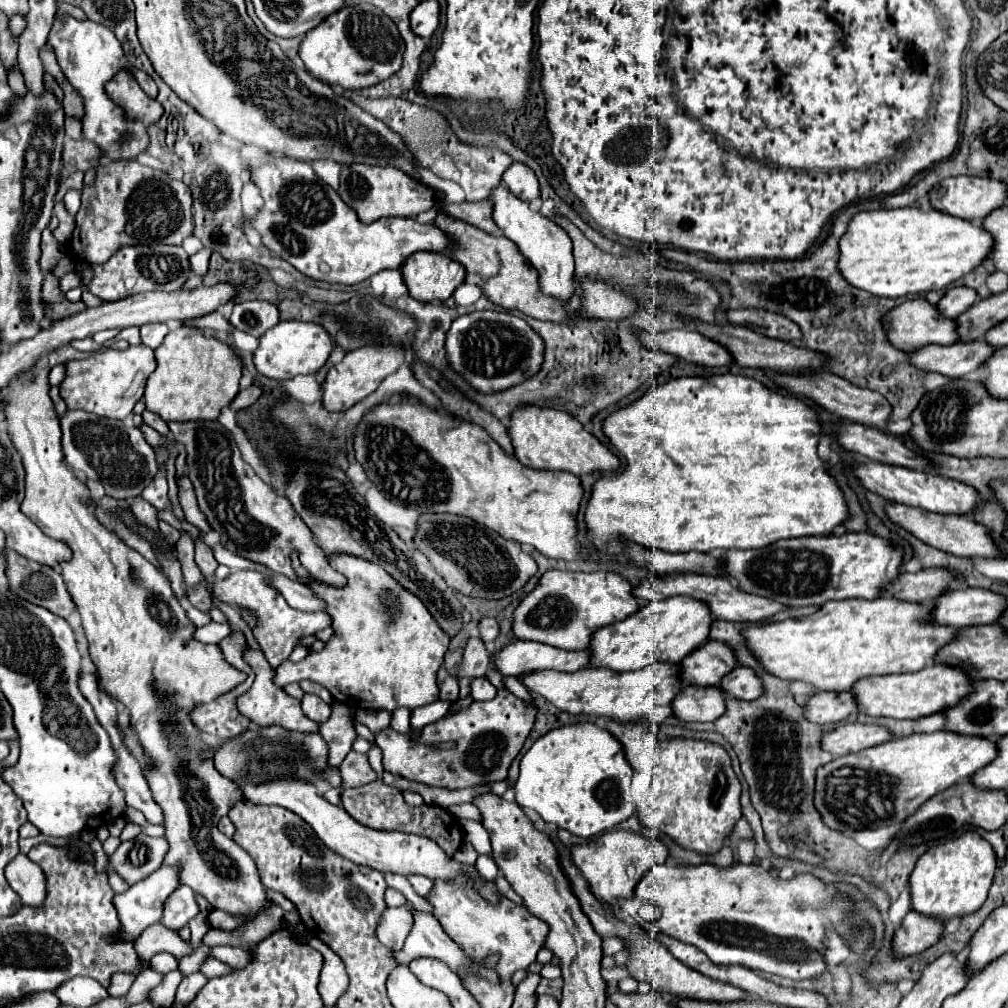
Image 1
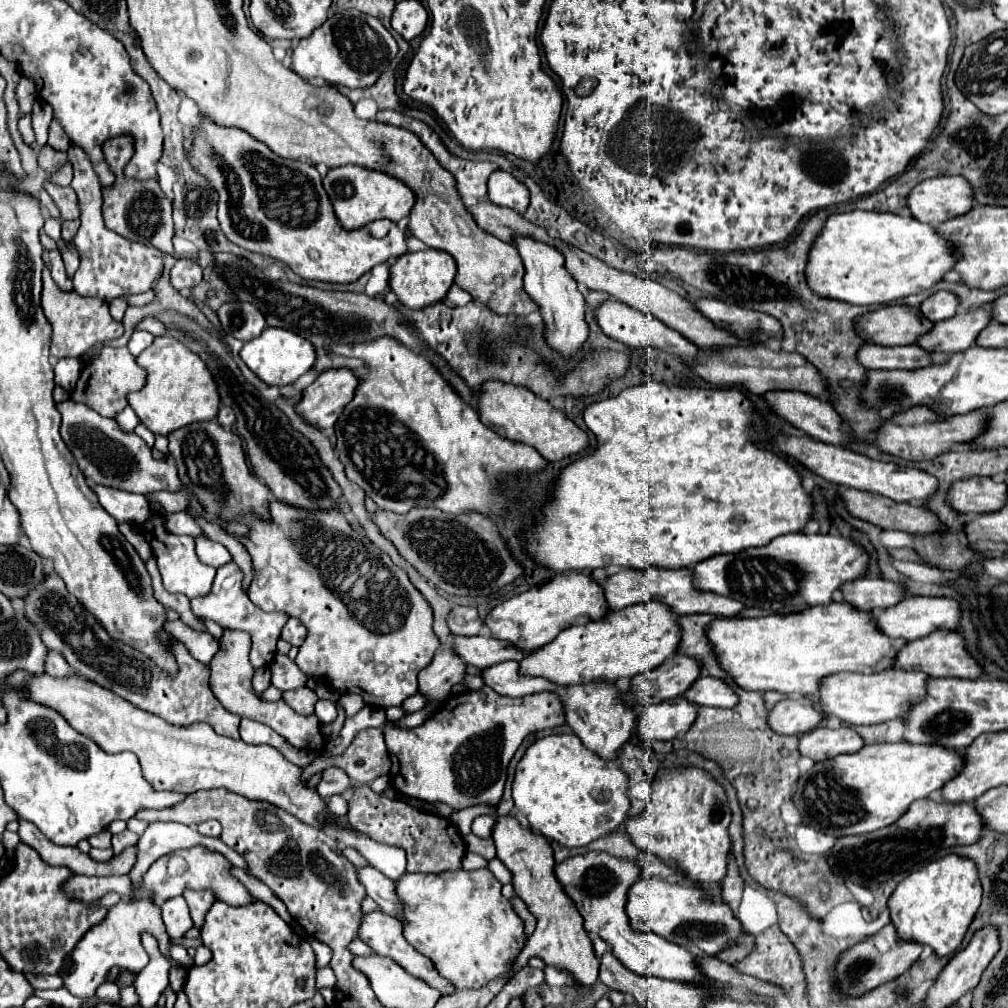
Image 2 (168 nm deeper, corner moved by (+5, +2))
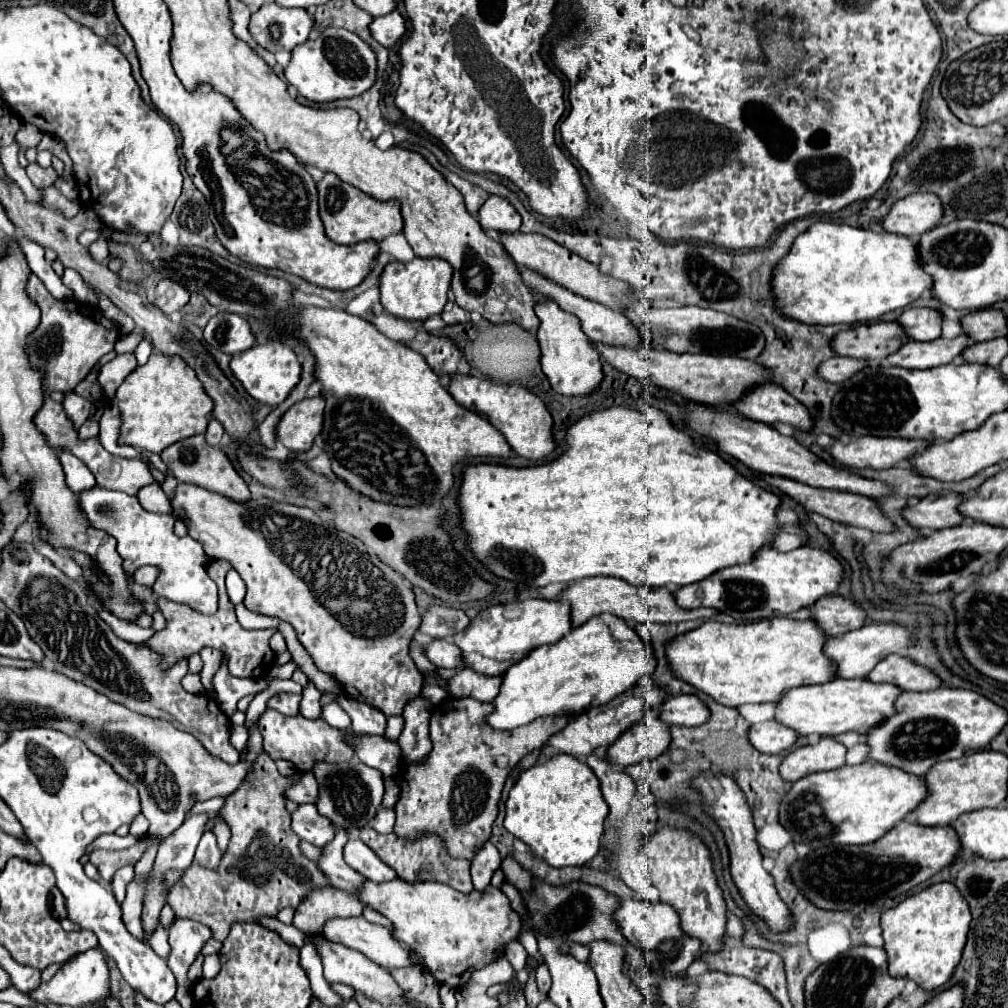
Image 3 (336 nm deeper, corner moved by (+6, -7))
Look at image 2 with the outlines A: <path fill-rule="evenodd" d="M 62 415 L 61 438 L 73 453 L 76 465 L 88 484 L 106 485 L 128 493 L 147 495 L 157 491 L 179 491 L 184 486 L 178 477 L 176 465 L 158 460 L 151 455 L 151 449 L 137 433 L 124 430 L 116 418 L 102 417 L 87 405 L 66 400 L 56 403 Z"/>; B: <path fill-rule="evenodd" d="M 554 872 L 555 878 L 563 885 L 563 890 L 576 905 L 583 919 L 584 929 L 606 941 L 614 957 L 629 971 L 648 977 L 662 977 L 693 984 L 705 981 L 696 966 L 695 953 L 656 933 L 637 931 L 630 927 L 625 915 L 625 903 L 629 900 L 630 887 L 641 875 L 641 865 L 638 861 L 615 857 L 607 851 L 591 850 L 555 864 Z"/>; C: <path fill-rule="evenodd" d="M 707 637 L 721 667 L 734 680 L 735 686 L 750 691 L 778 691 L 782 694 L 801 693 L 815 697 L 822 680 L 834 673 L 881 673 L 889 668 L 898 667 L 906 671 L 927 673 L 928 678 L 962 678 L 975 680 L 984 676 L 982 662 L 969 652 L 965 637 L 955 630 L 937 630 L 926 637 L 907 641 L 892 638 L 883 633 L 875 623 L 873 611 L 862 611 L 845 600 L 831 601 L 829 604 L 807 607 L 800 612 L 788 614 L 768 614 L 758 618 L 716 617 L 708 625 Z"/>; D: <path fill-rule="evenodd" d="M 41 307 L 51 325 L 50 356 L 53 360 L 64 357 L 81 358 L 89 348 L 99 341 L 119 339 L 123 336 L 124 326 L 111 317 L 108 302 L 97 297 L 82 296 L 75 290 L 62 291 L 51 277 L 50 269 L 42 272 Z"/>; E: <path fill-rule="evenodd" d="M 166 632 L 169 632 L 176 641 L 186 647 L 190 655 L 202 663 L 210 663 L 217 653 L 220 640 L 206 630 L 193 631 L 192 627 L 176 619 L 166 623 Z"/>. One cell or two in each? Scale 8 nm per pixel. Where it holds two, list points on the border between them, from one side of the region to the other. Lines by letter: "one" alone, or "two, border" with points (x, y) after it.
A: one
B: one
C: two, border (907, 641), (896, 654), (894, 666)
D: one
E: one

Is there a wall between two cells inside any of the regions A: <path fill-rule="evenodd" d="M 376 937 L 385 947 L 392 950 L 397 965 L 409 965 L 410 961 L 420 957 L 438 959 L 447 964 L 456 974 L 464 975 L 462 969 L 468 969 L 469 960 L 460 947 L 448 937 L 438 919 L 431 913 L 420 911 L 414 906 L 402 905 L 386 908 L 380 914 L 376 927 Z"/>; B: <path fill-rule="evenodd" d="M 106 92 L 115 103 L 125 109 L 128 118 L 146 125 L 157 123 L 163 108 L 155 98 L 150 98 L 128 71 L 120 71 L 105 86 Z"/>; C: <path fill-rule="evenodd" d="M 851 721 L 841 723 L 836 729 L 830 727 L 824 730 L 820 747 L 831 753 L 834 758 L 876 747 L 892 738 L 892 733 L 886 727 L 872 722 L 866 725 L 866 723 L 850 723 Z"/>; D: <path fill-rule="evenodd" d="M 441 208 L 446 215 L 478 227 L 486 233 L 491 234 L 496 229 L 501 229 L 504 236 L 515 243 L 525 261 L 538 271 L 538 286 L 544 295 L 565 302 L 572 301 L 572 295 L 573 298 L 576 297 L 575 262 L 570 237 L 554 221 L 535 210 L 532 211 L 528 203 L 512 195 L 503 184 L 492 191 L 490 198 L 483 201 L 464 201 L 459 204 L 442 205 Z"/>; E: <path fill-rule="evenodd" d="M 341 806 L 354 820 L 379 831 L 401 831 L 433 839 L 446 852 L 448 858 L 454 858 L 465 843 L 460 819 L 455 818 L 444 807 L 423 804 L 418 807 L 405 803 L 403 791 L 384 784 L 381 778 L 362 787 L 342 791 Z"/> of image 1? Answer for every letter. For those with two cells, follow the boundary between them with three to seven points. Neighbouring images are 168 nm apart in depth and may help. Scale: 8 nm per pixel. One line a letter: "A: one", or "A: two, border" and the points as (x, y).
A: two, border (409, 906), (412, 926), (401, 949), (393, 952)
B: one
C: one
D: two, border (488, 198), (493, 203), (493, 221), (499, 228)
E: one

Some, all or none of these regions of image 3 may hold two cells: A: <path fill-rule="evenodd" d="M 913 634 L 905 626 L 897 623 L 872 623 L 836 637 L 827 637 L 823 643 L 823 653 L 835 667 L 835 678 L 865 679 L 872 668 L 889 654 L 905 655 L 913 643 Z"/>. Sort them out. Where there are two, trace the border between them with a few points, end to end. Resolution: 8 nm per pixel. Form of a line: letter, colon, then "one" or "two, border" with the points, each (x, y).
A: one

